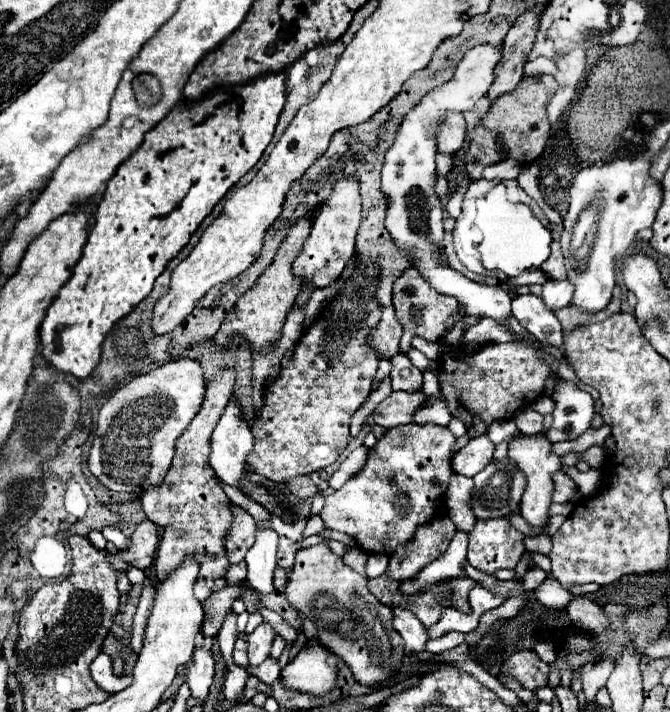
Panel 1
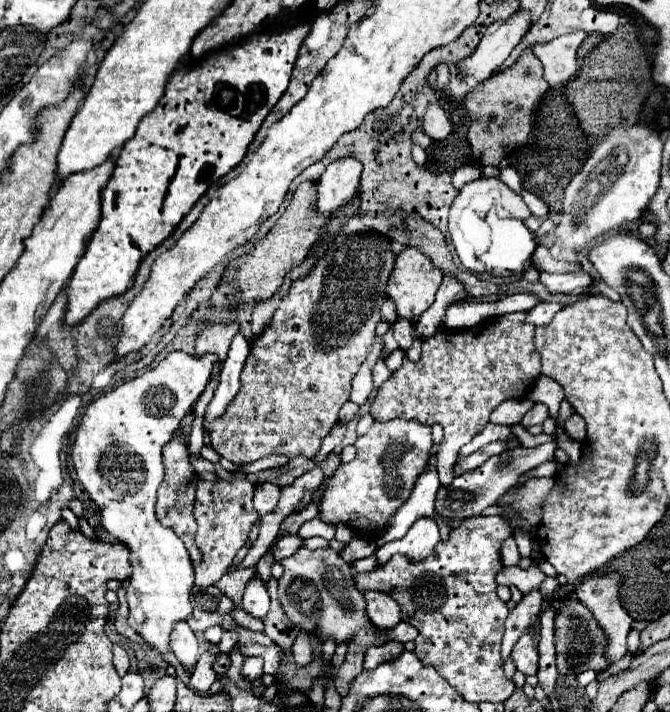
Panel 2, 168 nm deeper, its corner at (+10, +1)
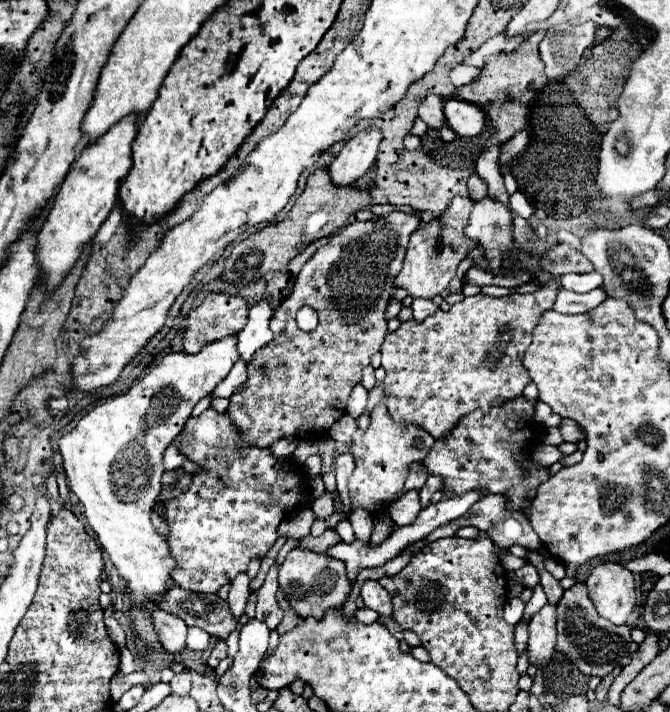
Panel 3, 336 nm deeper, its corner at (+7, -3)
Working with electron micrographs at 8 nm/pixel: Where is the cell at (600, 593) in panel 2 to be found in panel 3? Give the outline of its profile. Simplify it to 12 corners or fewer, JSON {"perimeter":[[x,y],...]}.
{"perimeter":[[602,563],[586,579],[600,617],[624,625],[636,605],[632,573]]}

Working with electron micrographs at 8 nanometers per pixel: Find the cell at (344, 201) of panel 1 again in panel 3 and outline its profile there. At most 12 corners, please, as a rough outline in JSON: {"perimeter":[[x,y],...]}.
{"perimeter":[[378,129],[350,139],[328,167],[334,187],[356,183],[374,165]]}

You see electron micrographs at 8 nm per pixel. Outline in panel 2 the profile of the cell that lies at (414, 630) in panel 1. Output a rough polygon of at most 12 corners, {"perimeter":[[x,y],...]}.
{"perimeter":[[381,591],[363,595],[367,615],[377,627],[393,629],[401,609]]}

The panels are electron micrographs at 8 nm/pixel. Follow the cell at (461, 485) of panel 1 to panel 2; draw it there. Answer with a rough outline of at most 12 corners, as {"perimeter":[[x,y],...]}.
{"perimeter":[[527,311],[437,331],[379,387],[381,421],[439,423],[459,447],[539,377]]}

